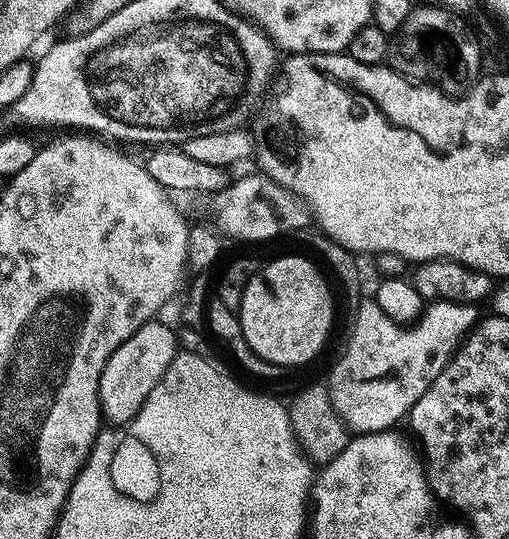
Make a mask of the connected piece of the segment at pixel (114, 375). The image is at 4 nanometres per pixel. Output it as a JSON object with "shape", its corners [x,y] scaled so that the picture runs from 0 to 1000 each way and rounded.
{"shape":[[[299,594],[269,609],[269,616],[261,616],[261,623],[253,623],[253,631],[246,631],[246,638],[238,638],[238,646],[222,653],[222,660],[214,660],[206,690],[198,690],[194,714],[194,759],[208,781],[212,776],[218,783],[234,783],[226,787],[257,783],[285,750],[293,727],[301,727],[308,705],[316,705],[316,698],[324,694],[324,683],[332,683],[332,675],[344,666],[346,614],[336,614],[324,599],[312,596]]]}

